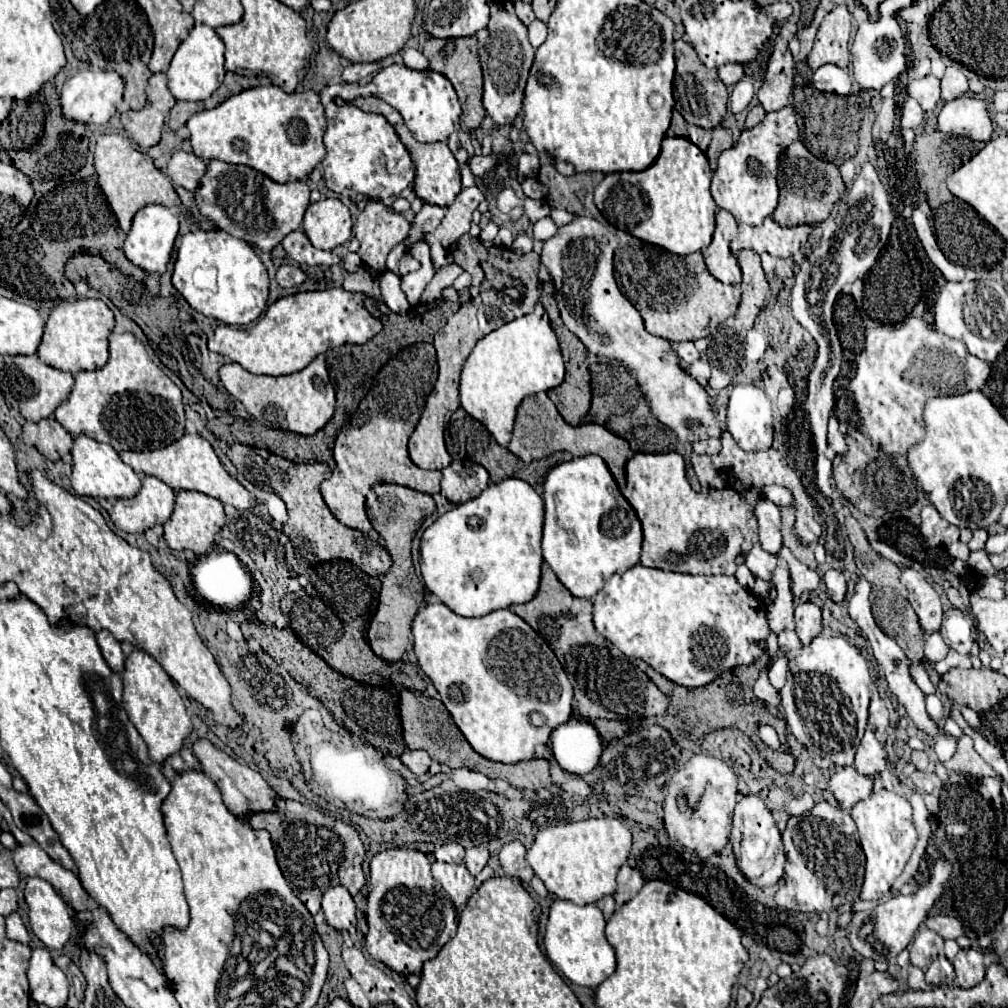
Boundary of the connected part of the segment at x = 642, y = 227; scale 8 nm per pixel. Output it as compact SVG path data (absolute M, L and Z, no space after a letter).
M665 137L655 163L643 171L609 173L595 189L595 205L617 229L677 255L703 251L715 231L717 205L709 193L713 171L705 153L685 137Z

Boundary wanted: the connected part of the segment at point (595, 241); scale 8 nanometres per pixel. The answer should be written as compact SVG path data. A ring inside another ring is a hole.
M577 217L569 225L559 227L557 235L543 243L541 263L549 269L553 279L555 299L565 327L575 333L593 355L625 365L641 385L651 413L675 431L681 441L695 443L721 437L723 425L717 419L713 397L681 369L671 341L645 331L639 311L619 291L613 275L615 247L615 235L591 217Z

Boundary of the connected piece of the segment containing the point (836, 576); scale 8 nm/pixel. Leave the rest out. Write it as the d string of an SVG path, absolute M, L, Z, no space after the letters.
M827 571L823 577L825 585L827 585L827 593L831 597L833 603L841 603L845 599L847 593L847 581L845 575L841 571Z

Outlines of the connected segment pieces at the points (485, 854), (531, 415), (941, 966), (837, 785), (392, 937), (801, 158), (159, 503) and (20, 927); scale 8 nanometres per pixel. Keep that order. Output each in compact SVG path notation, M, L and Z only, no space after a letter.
M473 847L473 849L467 849L465 853L465 867L469 869L471 875L477 875L481 873L481 869L487 865L489 861L489 851L483 849L483 847Z
M543 391L537 393L537 395L525 397L521 401L521 407L517 409L513 439L507 447L509 447L511 453L515 453L525 463L549 457L555 451L569 451L575 457L583 457L587 453L599 455L599 457L605 459L607 467L611 469L611 473L613 473L613 477L615 477L615 481L621 489L625 487L625 463L633 457L633 451L631 451L629 443L625 439L621 439L619 435L611 433L609 429L605 429L603 425L597 425L597 423L583 423L583 425L577 425L577 427L567 425L563 421L563 417L559 415L559 411L555 409L553 401Z
M939 955L925 971L925 981L929 985L949 985L953 979L955 979L955 971L945 955Z
M841 767L833 773L829 781L829 789L833 791L835 799L841 807L851 809L857 801L863 801L871 795L873 779L859 775L853 767Z
M393 847L377 853L371 859L371 891L367 895L367 923L369 933L365 935L365 947L369 955L381 963L385 963L389 969L397 971L399 975L419 975L423 969L423 963L427 959L433 959L441 947L457 933L457 911L451 903L451 899L445 895L443 887L433 879L431 875L431 861L425 853L415 849L403 849Z
M795 141L783 155L779 165L777 183L781 189L779 205L773 213L773 219L781 227L797 227L797 225L817 225L825 221L835 203L845 193L845 183L841 179L839 169L833 163L825 163L817 159L813 153L807 151L807 147L801 141Z
M145 477L141 491L131 499L117 499L111 521L125 533L145 533L157 523L165 523L175 507L175 493L157 477Z
M13 911L7 917L7 937L13 939L13 941L19 941L19 943L31 943L27 927L23 925L23 921L21 921L21 917L19 917L17 911Z

